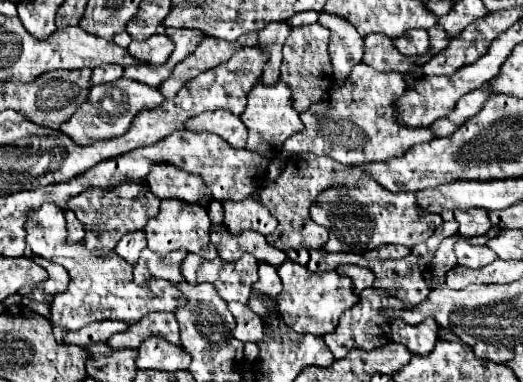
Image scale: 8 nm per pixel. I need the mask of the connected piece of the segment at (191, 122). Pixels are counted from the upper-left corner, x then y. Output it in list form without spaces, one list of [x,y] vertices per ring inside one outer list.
[[[214,110],[214,112],[198,114],[194,118],[188,118],[184,126],[194,132],[218,134],[234,148],[246,148],[248,130],[238,116],[230,114],[230,110]]]

